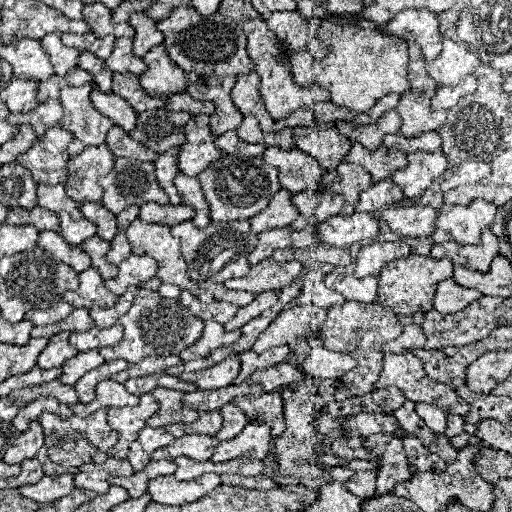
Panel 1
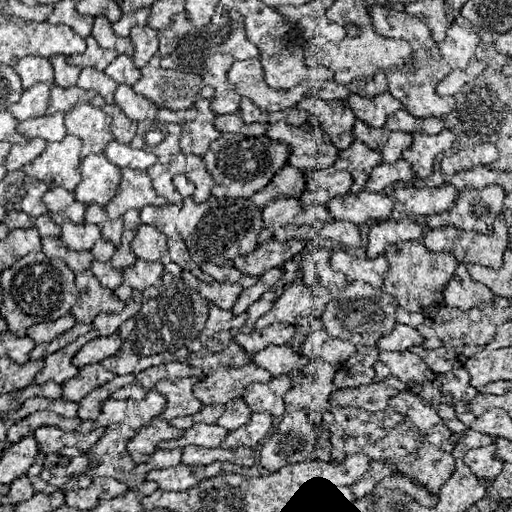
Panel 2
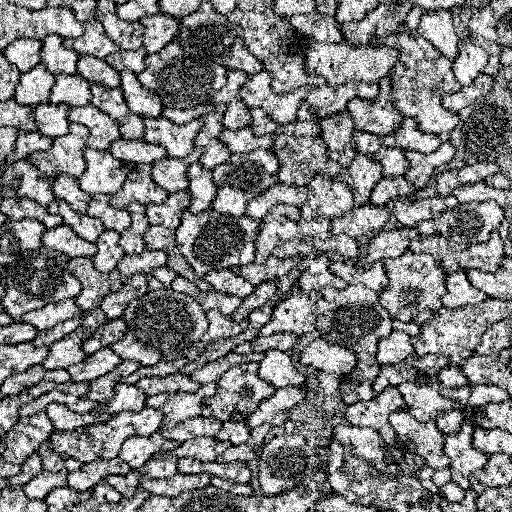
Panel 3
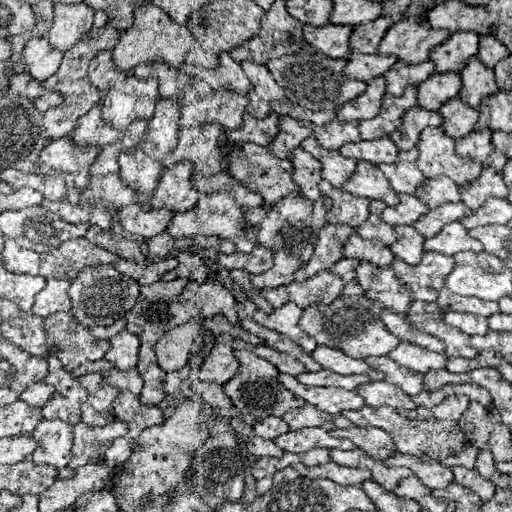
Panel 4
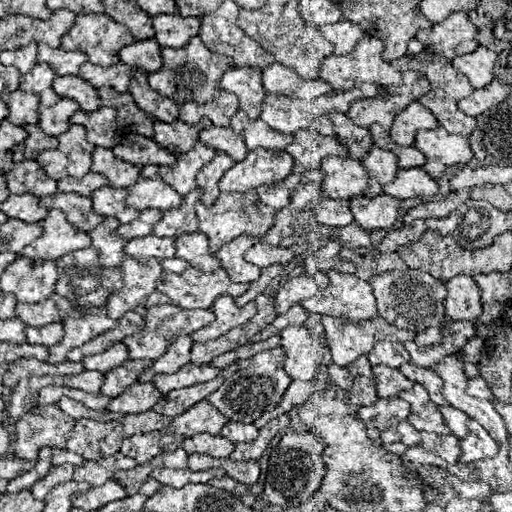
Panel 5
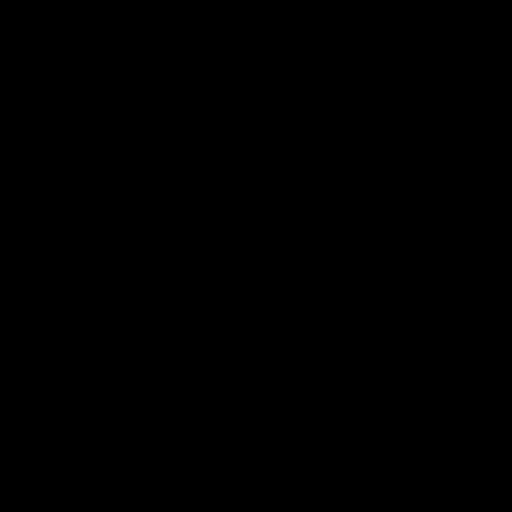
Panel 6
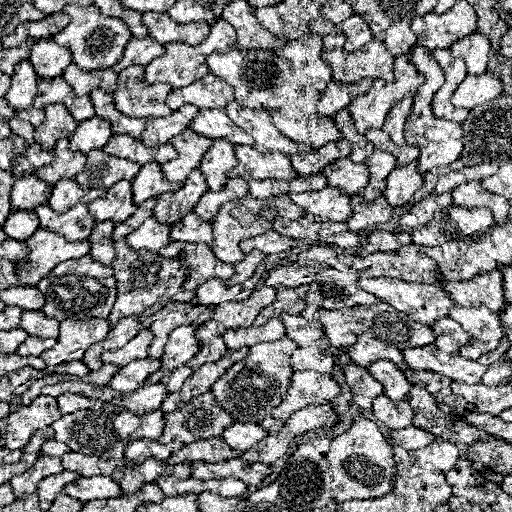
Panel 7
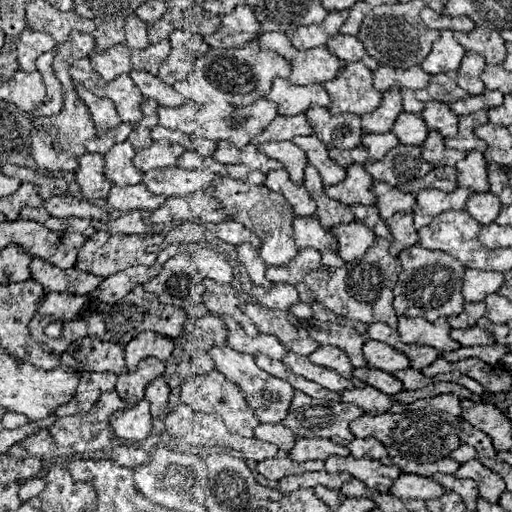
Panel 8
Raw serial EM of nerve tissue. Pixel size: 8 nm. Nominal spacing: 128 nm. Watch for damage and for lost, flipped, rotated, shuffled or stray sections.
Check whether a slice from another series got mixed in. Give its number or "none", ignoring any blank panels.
none

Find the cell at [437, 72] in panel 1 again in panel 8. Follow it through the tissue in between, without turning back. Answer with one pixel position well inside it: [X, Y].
[30, 44]

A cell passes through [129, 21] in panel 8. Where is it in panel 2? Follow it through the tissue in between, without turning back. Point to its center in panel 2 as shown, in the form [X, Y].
[313, 17]

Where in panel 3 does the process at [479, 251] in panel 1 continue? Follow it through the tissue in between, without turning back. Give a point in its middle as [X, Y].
[454, 258]

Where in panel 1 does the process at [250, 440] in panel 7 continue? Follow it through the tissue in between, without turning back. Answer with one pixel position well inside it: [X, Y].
[235, 420]

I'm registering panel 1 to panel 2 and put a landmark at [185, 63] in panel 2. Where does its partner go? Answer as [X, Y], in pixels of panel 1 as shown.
[195, 53]

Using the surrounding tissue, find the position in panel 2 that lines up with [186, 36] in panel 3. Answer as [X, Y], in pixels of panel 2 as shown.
[176, 47]

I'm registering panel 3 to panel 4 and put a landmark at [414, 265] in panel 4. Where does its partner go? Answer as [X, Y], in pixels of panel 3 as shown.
[103, 269]

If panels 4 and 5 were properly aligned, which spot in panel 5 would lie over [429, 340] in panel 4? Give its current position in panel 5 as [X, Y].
[85, 347]

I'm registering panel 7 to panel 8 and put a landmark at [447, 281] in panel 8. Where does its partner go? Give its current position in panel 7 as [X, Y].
[57, 290]

